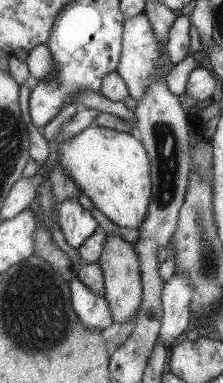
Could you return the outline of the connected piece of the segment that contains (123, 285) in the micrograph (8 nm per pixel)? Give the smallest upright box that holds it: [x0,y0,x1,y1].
[97,235,143,324]

